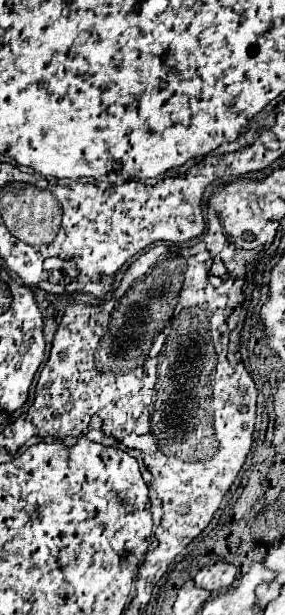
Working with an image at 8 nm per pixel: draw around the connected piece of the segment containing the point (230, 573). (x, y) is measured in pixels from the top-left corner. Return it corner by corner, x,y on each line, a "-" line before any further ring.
216,562
216,564
204,566
194,576
194,582
198,588
204,588
208,592
216,592
216,590
230,588
234,578
236,578
236,566
226,564
226,562

